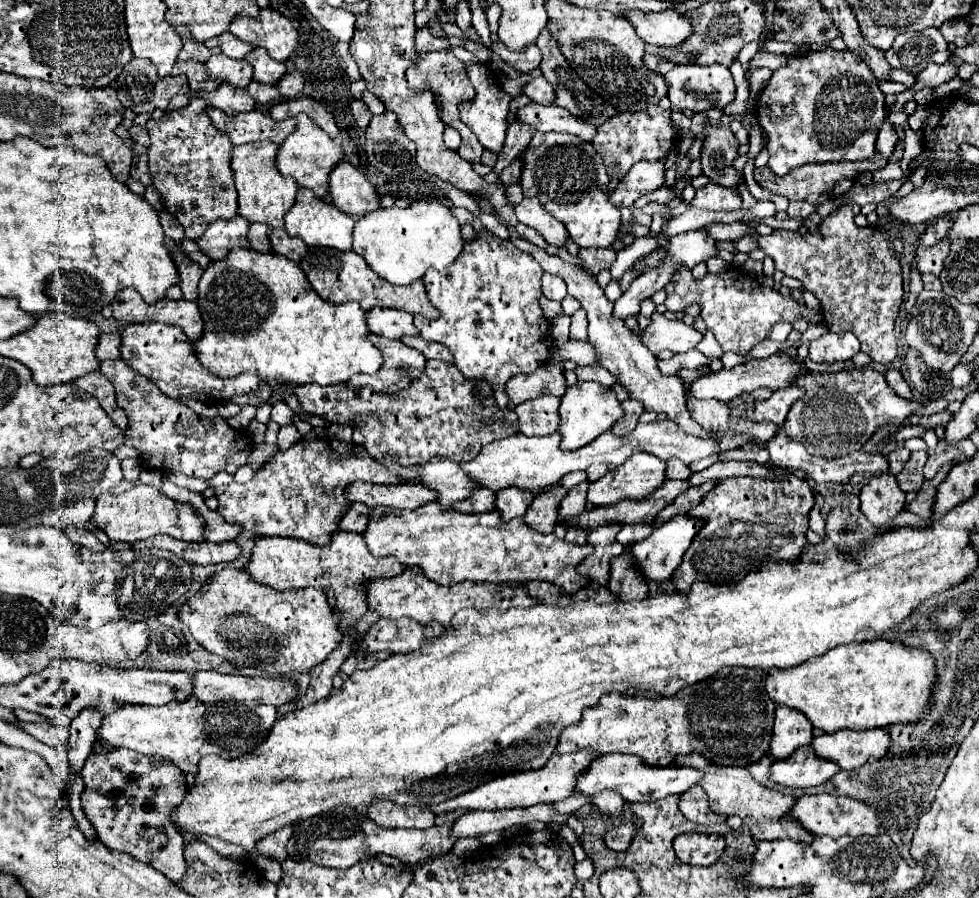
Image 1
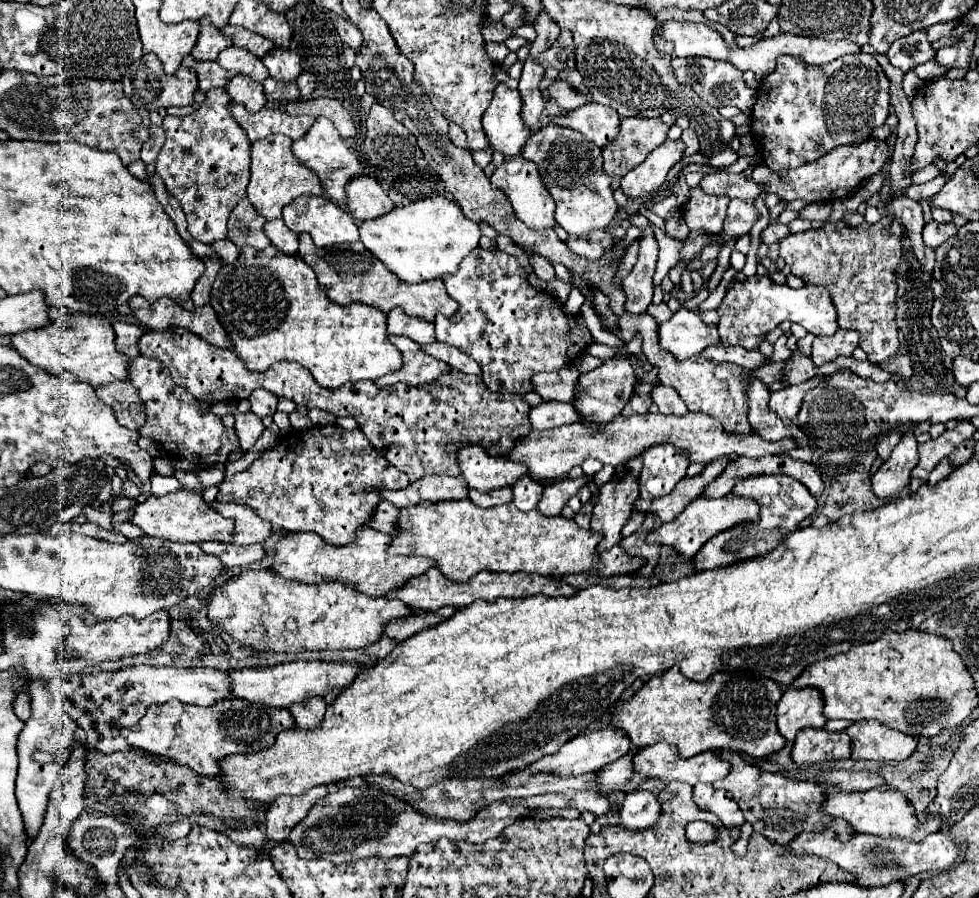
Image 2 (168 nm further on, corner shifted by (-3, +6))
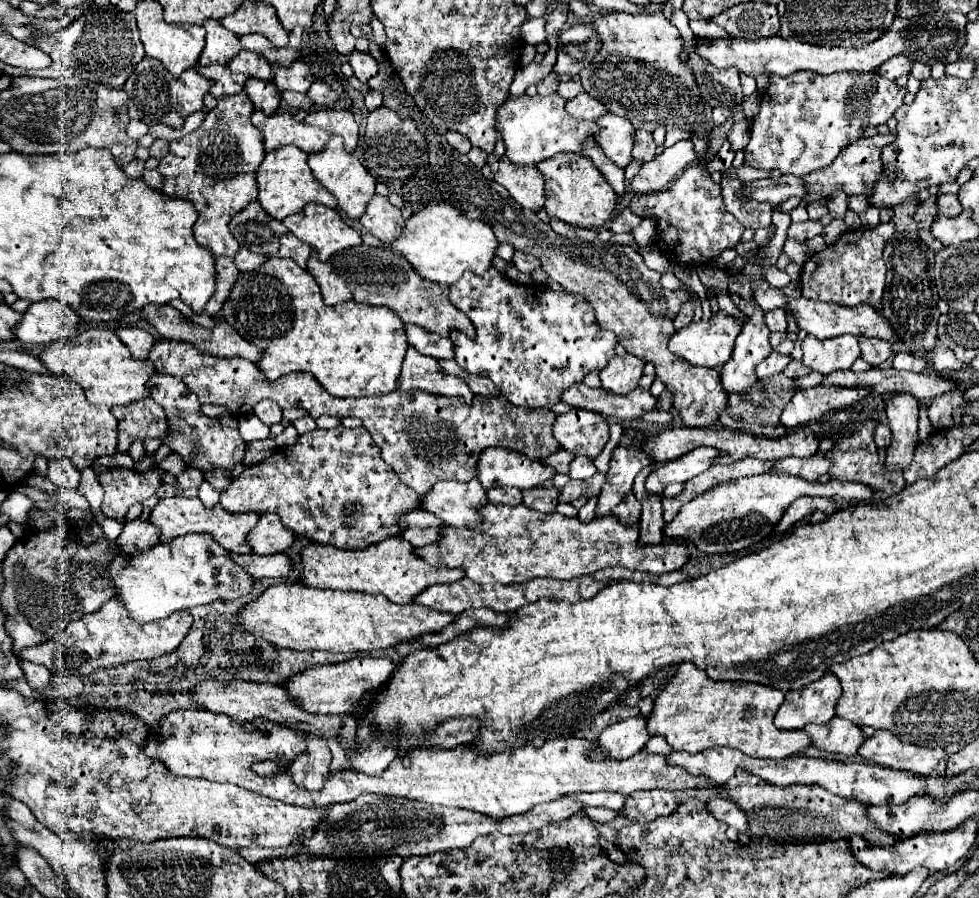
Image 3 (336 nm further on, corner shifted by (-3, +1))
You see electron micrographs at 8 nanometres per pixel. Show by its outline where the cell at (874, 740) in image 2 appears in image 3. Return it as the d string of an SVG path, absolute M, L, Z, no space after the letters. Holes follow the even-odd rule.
M879 730L873 738L867 738L861 744L859 756L863 756L871 764L879 764L895 770L909 770L927 776L935 770L939 760L945 758L945 750L903 744L891 732Z

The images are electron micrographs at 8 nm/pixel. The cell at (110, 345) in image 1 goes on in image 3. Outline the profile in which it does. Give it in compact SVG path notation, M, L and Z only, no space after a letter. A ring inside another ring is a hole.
M119 328L117 336L131 350L133 358L137 358L137 360L145 360L151 346L155 344L155 338L141 328Z

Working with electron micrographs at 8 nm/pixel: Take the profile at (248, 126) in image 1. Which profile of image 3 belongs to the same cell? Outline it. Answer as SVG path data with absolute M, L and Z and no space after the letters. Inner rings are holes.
M259 110L253 112L251 122L263 132L265 138L265 150L277 150L287 144L295 144L307 154L321 152L327 146L327 140L331 138L329 132L309 126L305 122L299 122L293 118L293 114L261 114Z

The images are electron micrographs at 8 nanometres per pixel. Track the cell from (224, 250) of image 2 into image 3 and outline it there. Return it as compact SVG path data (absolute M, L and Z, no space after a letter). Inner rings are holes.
M241 250L241 252L235 256L235 264L241 268L241 272L255 270L255 268L259 268L265 260L267 260L267 256L251 254L251 252L247 252L247 250Z

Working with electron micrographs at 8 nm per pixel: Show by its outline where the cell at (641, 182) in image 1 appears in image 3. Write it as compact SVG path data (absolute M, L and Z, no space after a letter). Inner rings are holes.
M679 140L671 148L665 148L651 162L645 162L641 166L639 174L631 180L631 190L635 194L665 190L667 184L671 184L675 176L679 176L679 172L683 172L683 168L687 168L695 160L697 154L691 140Z

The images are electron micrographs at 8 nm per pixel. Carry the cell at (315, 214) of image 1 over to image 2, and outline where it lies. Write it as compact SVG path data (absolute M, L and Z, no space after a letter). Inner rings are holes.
M323 195L297 197L291 205L287 205L283 209L283 221L295 233L309 233L317 247L327 247L327 245L335 245L335 243L349 243L349 241L359 239L355 219L345 209L341 209L337 203L333 203L331 199L327 199Z

